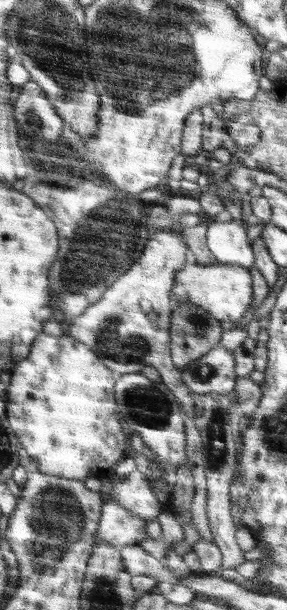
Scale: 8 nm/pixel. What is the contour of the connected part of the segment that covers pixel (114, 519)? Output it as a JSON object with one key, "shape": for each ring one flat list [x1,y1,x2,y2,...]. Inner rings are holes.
{"shape":[[106,499,100,517,99,530,94,535,93,547,101,542,117,547,139,545,148,537,146,522,137,514,127,511,115,500]]}

